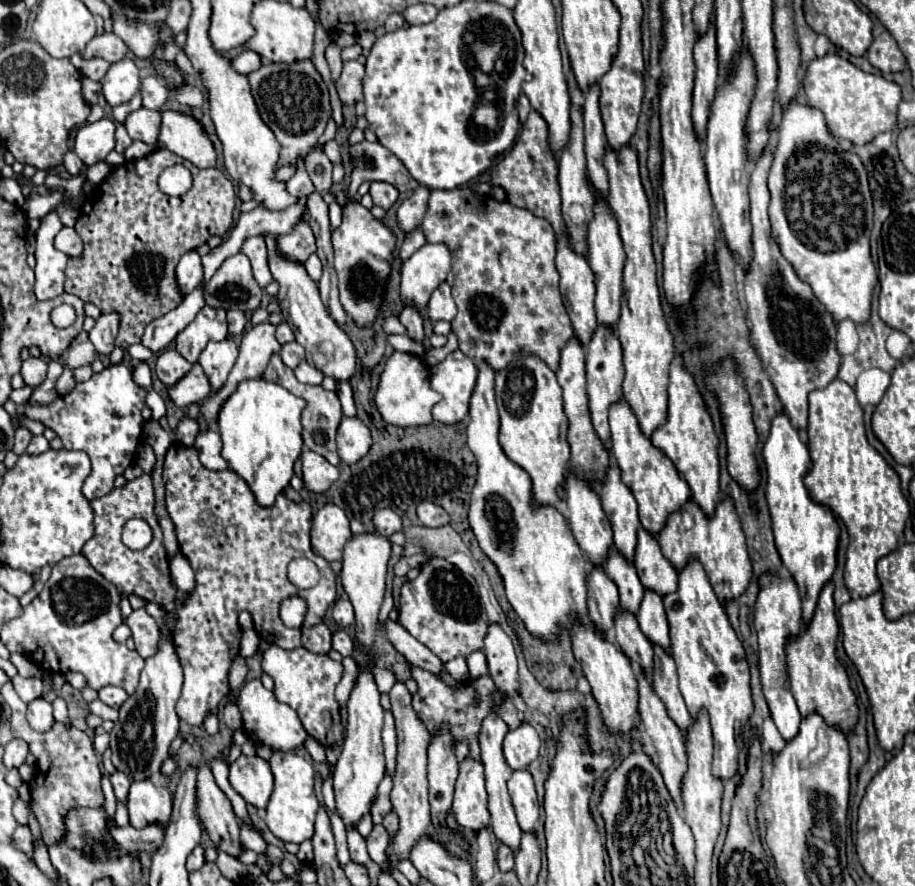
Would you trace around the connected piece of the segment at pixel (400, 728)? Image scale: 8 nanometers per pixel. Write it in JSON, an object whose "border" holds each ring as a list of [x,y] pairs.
{"border":[[[395,682],[395,686],[389,692],[389,698],[391,698],[391,712],[395,716],[395,726],[397,726],[397,772],[393,778],[391,802],[393,802],[393,810],[399,816],[399,832],[393,838],[393,846],[387,848],[387,856],[393,866],[397,858],[409,858],[409,850],[419,840],[419,836],[429,830],[429,824],[431,824],[429,800],[427,800],[429,732],[425,730],[423,722],[417,718],[413,706],[411,706],[411,693],[405,688],[403,682]]]}

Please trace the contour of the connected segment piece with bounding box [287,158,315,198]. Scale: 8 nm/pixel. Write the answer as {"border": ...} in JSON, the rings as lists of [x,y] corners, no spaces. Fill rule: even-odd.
{"border":[[[298,158],[297,161],[297,174],[291,180],[287,180],[287,190],[289,190],[289,194],[293,194],[297,198],[307,196],[307,194],[311,194],[315,190],[313,182],[309,180],[309,174],[305,170],[304,160],[302,158]]]}

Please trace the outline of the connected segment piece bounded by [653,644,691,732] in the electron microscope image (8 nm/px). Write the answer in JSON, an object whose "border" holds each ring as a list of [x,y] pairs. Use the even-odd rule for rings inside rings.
{"border":[[[653,644],[655,656],[653,656],[653,686],[657,696],[663,700],[669,716],[675,720],[681,732],[685,732],[691,726],[691,714],[685,706],[685,700],[681,698],[679,684],[677,684],[677,668],[673,658],[667,654],[665,648],[659,644]]]}

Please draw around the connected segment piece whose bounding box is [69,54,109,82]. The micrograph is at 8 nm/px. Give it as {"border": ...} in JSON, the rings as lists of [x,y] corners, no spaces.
{"border":[[[75,54],[69,58],[71,62],[73,62],[73,66],[81,72],[81,74],[85,74],[85,76],[89,76],[91,80],[95,80],[95,82],[101,82],[103,80],[103,76],[107,74],[107,70],[109,70],[109,62],[105,62],[103,58],[91,58],[91,60],[83,60],[81,58],[81,54]]]}

